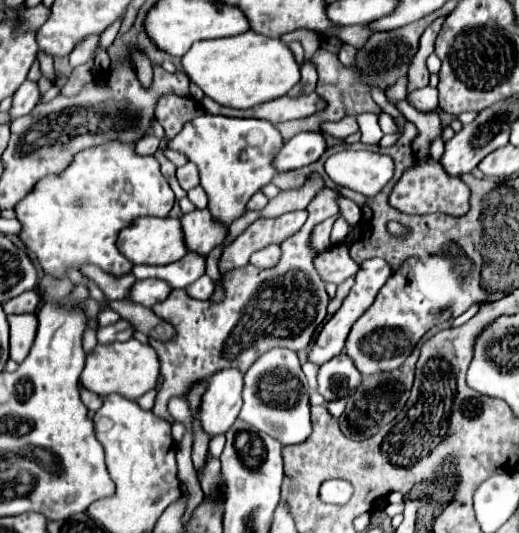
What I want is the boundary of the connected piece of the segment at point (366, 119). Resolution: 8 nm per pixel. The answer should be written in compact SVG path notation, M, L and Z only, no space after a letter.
M362 113L356 117L358 121L358 127L360 127L360 133L362 133L362 143L366 145L378 145L378 141L382 139L382 131L378 127L378 117L376 115L370 115L370 113Z

